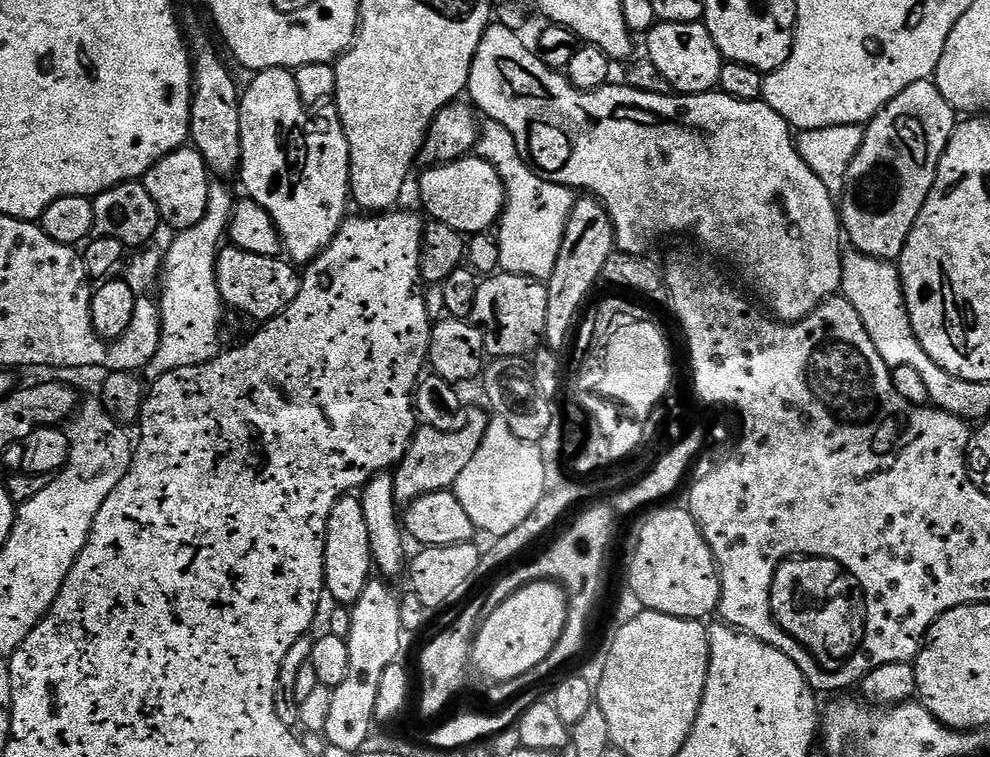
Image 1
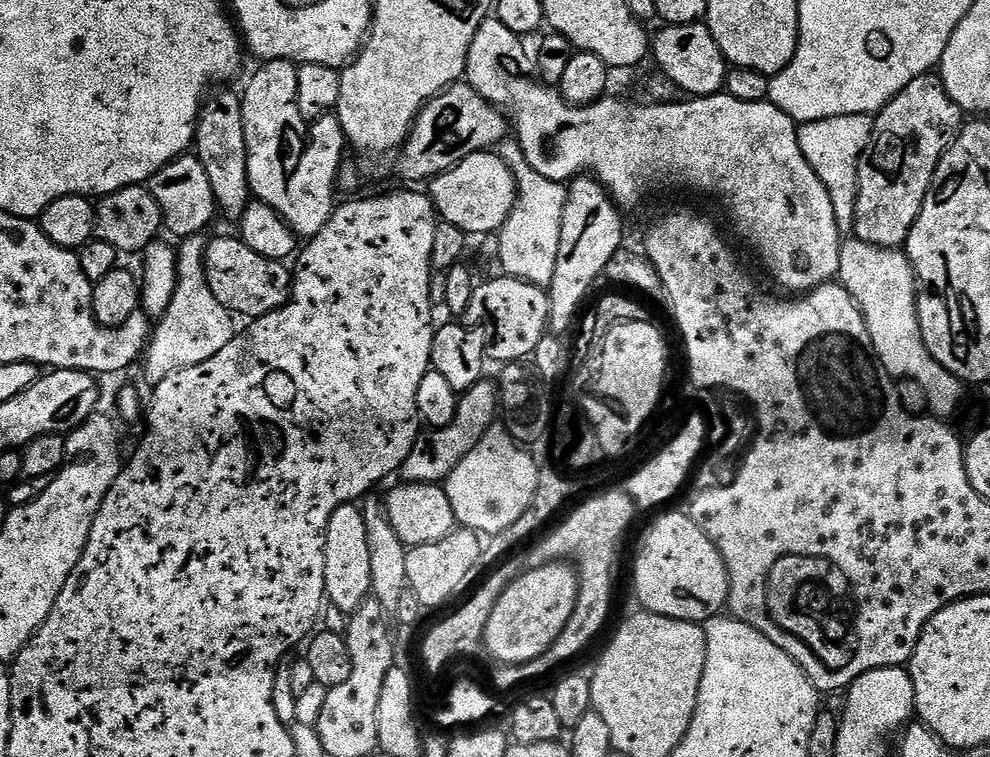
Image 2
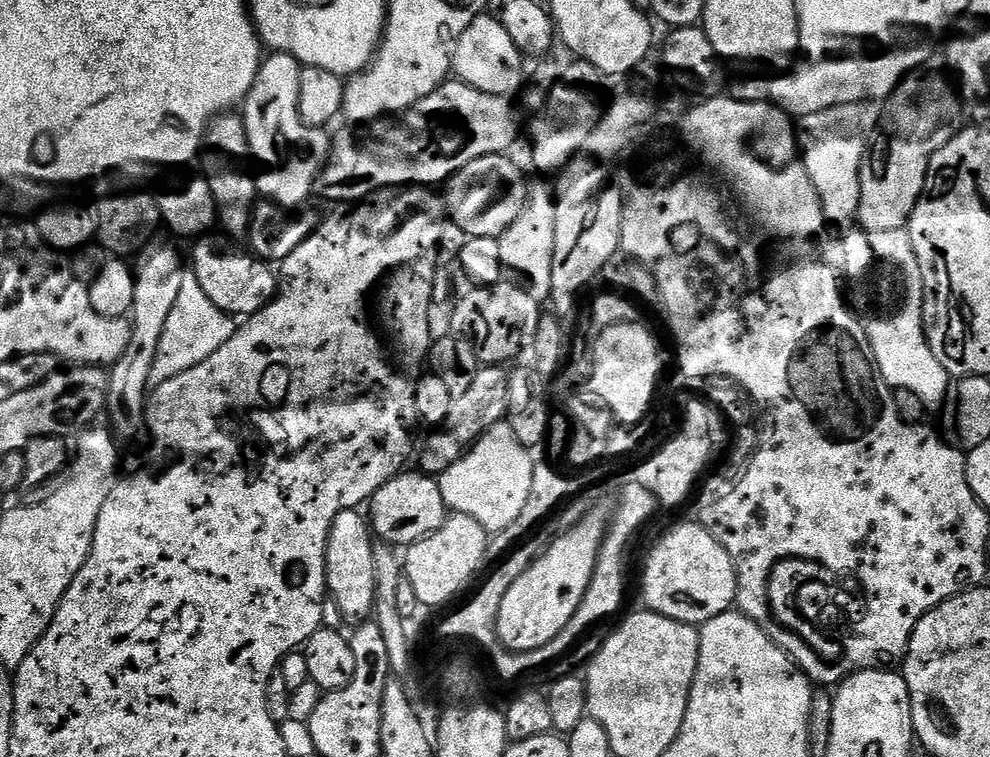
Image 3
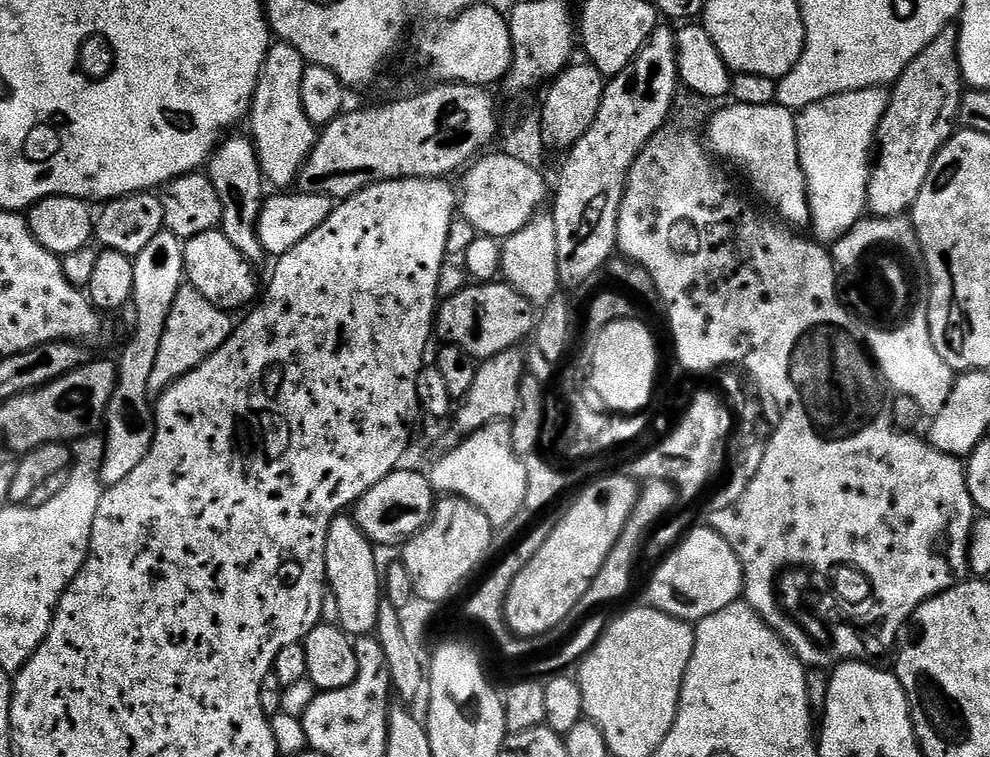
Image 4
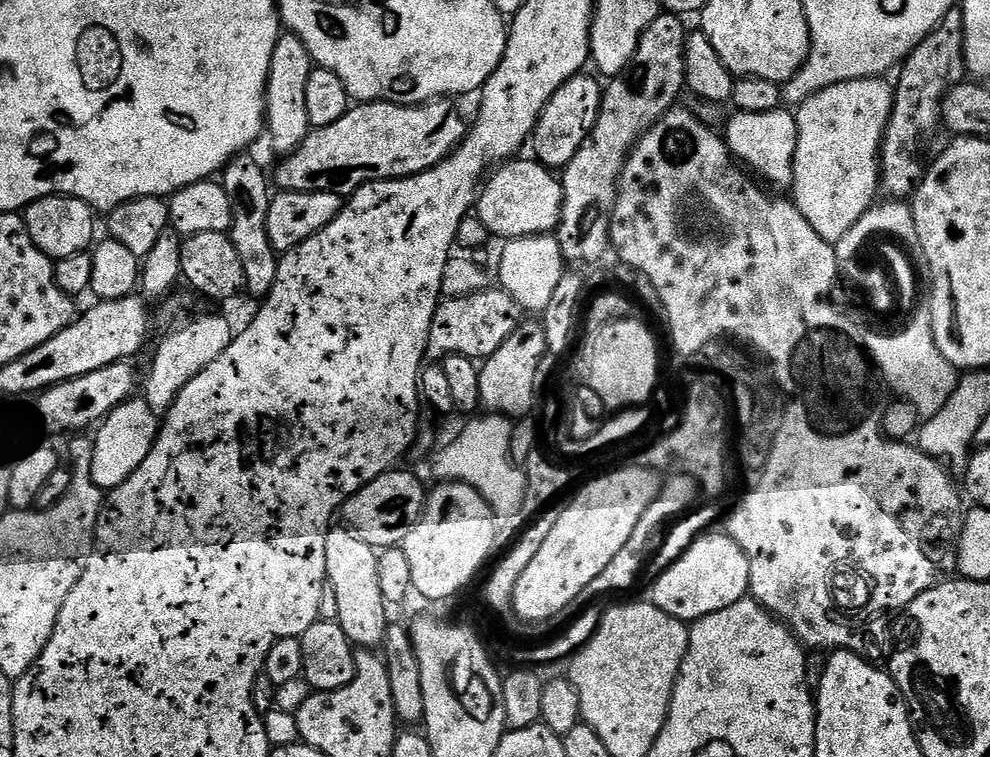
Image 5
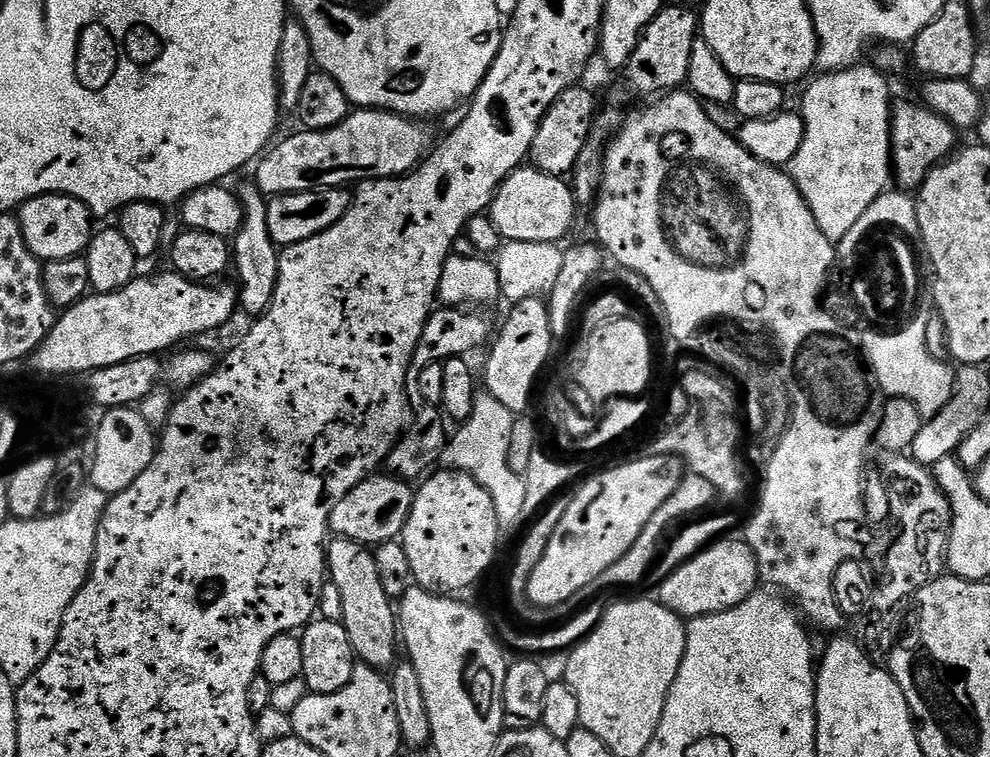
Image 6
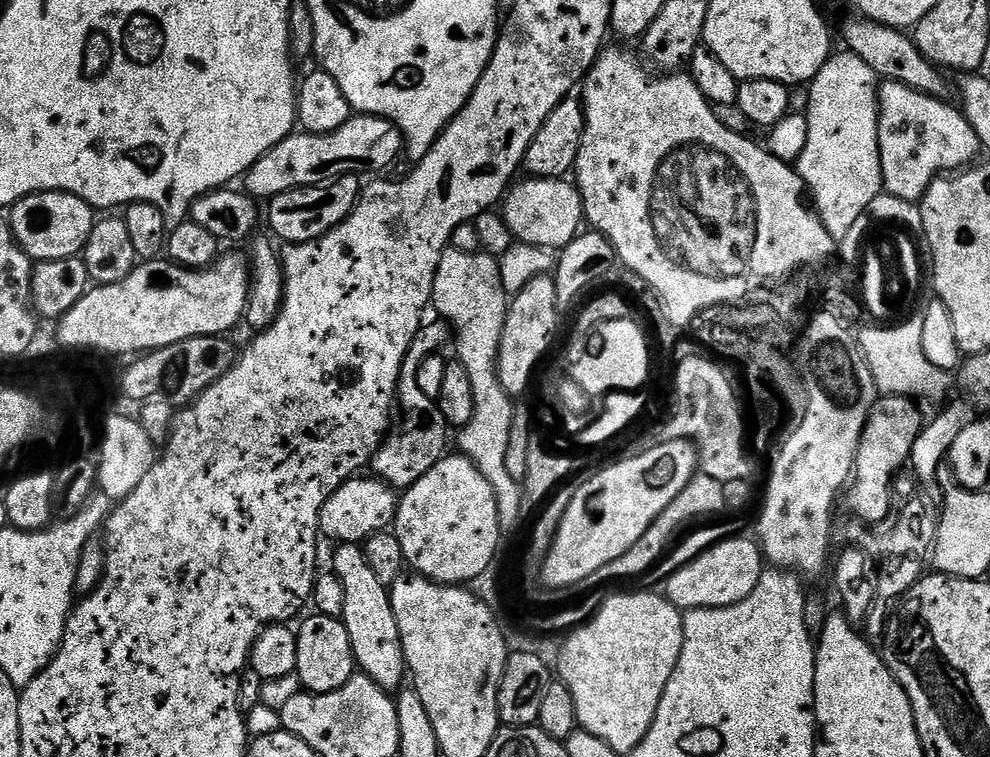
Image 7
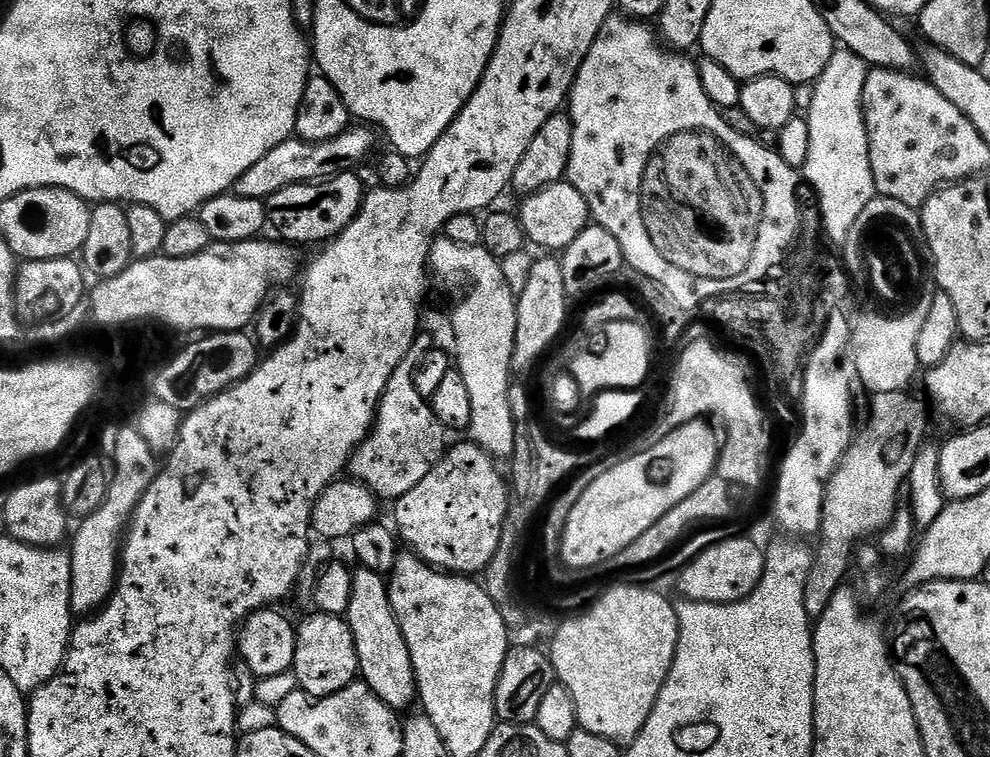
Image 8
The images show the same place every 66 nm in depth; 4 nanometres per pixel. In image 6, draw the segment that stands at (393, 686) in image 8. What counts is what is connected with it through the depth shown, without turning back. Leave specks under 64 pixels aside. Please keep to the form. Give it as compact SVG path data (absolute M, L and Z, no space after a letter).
M343 538L333 539L326 548L326 572L330 582L338 586L342 594L342 623L346 634L350 634L357 661L372 668L391 669L398 660L398 616L393 601L386 590L382 590L375 555L363 544Z

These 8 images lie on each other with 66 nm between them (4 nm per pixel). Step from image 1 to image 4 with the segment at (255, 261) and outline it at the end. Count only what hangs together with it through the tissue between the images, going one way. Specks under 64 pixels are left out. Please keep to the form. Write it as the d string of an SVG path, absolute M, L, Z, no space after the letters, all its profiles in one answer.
M220 229L195 235L183 245L184 279L191 288L198 290L198 294L202 294L202 298L206 298L206 302L214 302L214 306L224 312L236 314L239 308L247 309L257 299L262 280L256 277L253 263L245 258Z

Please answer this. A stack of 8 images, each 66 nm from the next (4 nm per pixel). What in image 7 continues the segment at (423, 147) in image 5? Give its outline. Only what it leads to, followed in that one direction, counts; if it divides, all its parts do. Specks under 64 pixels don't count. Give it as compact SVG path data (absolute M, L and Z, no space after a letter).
M363 114L353 115L352 119L346 122L346 126L338 126L330 134L314 134L303 130L293 131L278 146L270 149L254 166L245 172L242 177L242 188L247 195L260 202L273 200L278 194L289 192L295 188L312 188L315 184L326 184L337 180L340 176L355 176L374 172L388 167L403 151L403 136L399 130L386 119L380 116L365 116Z

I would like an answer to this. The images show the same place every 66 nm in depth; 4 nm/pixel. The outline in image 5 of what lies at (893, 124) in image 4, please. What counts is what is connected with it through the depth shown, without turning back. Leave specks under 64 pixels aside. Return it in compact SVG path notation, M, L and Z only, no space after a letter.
M959 7L951 8L942 18L942 22L918 46L904 59L899 69L900 81L895 81L894 95L892 97L892 116L888 119L888 128L884 132L884 142L880 145L880 186L879 191L884 192L885 197L900 202L911 197L915 193L918 181L922 176L922 164L920 168L920 143L924 136L928 136L942 124L942 101L955 84L965 83L966 67L964 62L963 46L963 14Z

